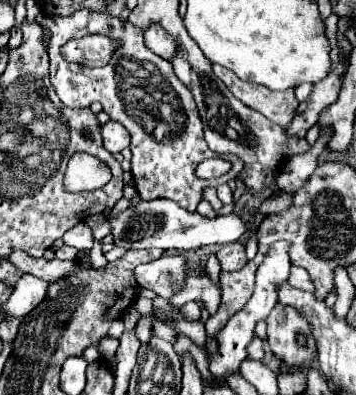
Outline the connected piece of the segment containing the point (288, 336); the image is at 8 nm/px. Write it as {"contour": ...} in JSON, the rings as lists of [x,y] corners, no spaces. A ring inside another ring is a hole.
{"contour":[[[277,302],[267,316],[267,342],[275,356],[283,356],[281,362],[287,368],[299,370],[309,364],[317,354],[317,340],[311,332],[311,324],[293,306]],[[297,334],[305,334],[305,344],[297,342]]]}

